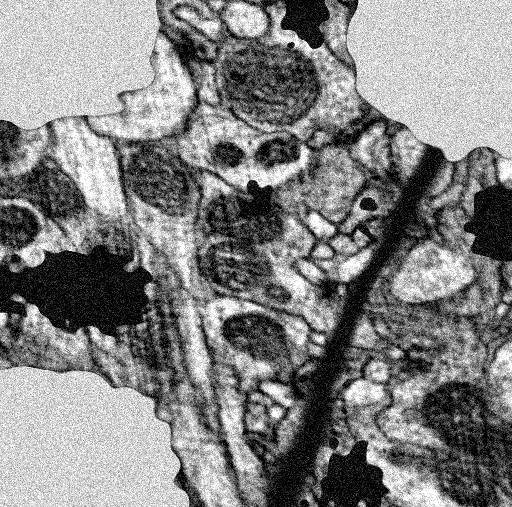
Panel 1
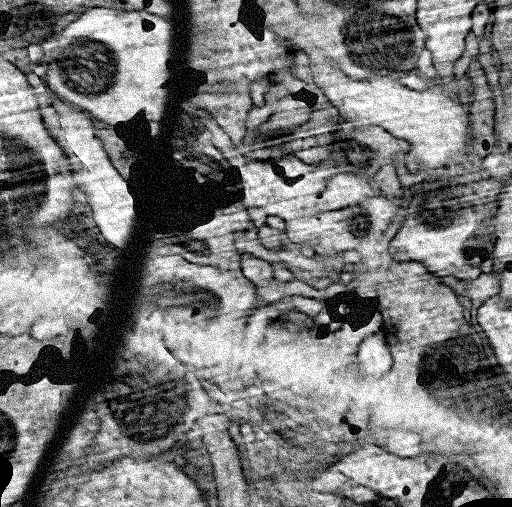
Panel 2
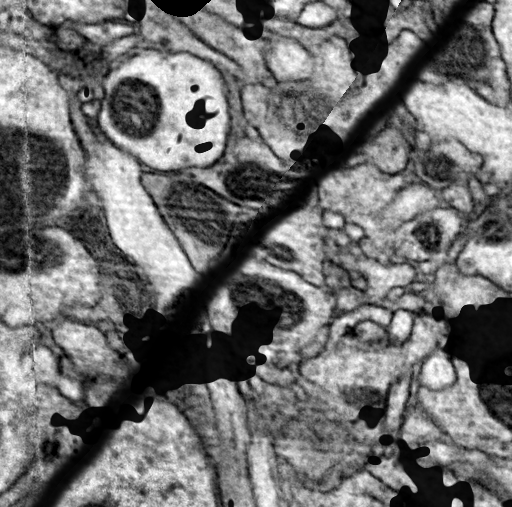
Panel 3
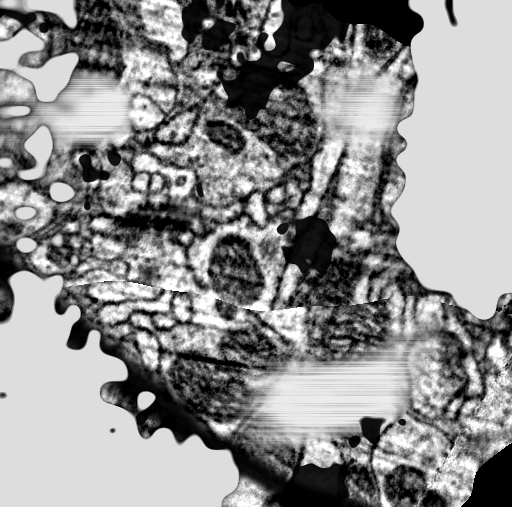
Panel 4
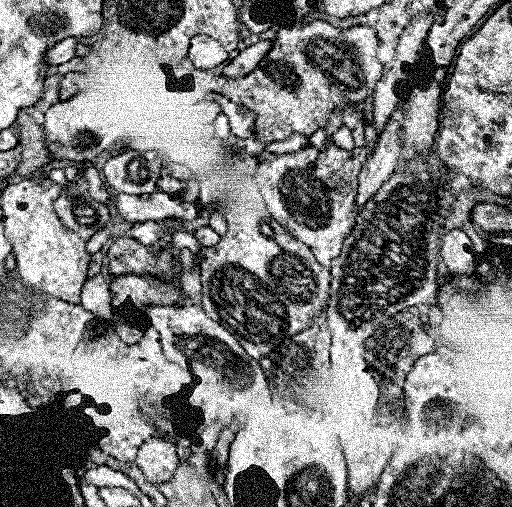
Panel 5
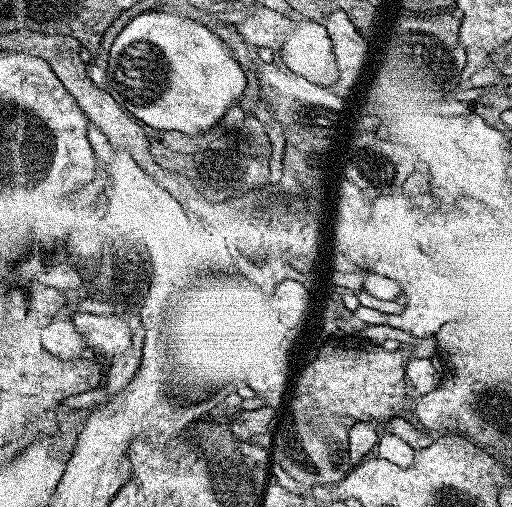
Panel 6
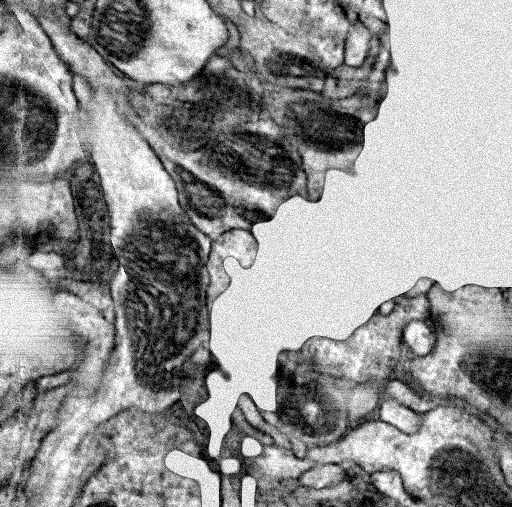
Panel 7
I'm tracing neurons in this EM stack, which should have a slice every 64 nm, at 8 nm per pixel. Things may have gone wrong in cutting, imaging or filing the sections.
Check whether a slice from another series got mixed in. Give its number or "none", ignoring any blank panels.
none

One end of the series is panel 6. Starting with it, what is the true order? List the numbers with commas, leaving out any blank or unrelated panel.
6, 7, 2, 3, 5, 4, 1

